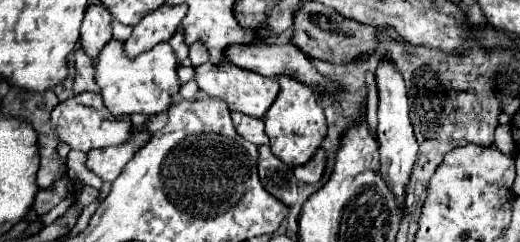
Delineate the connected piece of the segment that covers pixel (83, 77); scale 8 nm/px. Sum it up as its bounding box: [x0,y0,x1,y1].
[72,50,98,94]

